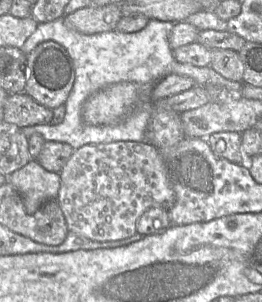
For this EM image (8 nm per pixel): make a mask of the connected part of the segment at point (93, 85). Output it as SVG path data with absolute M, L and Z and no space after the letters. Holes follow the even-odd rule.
M58 18L47 23L38 23L35 32L28 37L21 47L27 56L40 43L55 41L68 52L75 73L72 90L64 104L66 113L64 120L58 125L33 125L21 128L28 138L33 134L41 135L45 141L55 141L69 144L74 150L84 145L107 144L117 141L143 142L145 130L154 108L150 93L154 85L170 74L192 78L198 86L221 85L234 94L239 94L242 81L225 79L210 66L196 67L187 63L179 63L173 57L169 45L169 35L174 24L150 20L147 26L136 33L121 33L108 31L93 35L85 35L68 28L64 19ZM119 82L132 82L141 87L141 101L131 113L115 125L89 125L82 119L82 107L86 100L99 90Z

